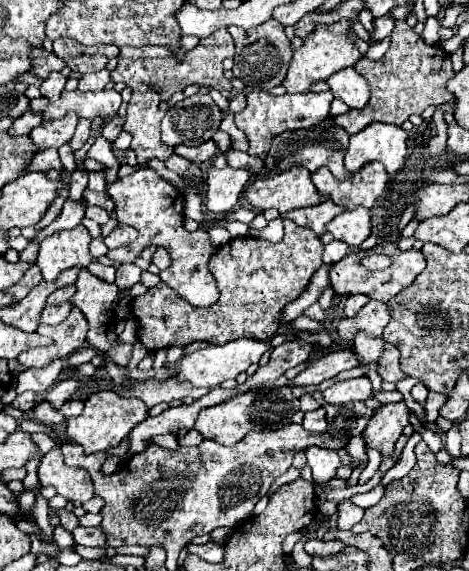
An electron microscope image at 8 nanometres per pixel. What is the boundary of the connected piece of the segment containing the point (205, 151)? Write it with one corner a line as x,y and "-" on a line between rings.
205,141
205,143
201,143
201,145
197,145
197,147
179,145
179,147
175,147
175,153
177,153
177,155
183,155
185,159
189,159
189,161
193,161
193,163
197,163
197,165
201,165
201,163
205,163
207,159
215,157
215,155
219,153
219,147
215,145
215,141

